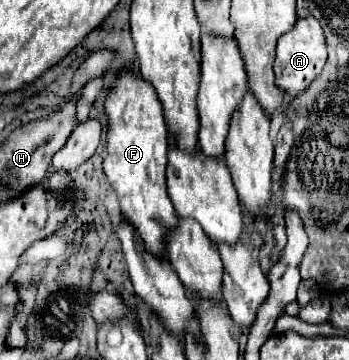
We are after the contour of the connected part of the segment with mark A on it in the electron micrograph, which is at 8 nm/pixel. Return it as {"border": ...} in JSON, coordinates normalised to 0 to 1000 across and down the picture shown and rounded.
{"border":[[[903,47],[857,53],[845,64],[845,75],[828,92],[817,92],[794,119],[794,164],[788,164],[788,181],[782,181],[788,236],[828,275],[845,275],[920,203],[931,169],[937,169],[937,131],[931,131],[931,103],[926,103],[926,81],[920,81],[914,58]]]}

